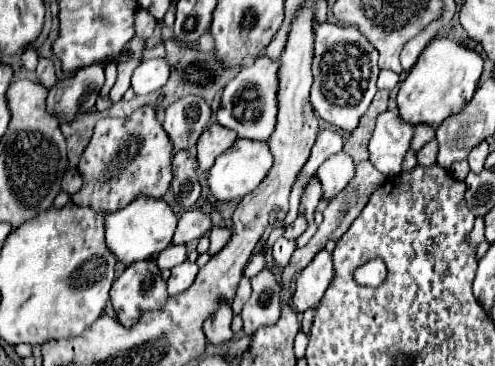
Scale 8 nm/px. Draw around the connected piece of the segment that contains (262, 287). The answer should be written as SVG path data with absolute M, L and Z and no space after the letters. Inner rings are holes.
M266 267L250 279L252 295L242 307L244 331L252 335L262 325L272 325L280 317L280 283L272 269Z

